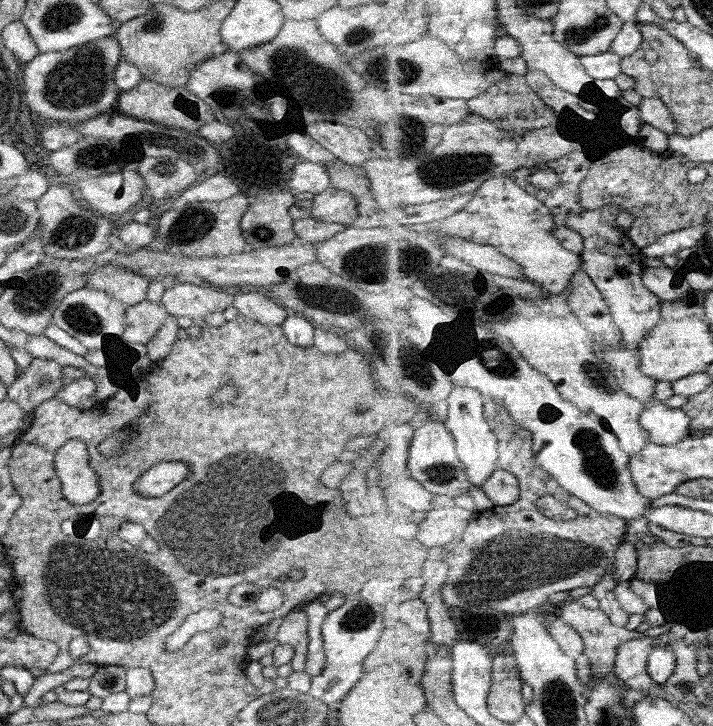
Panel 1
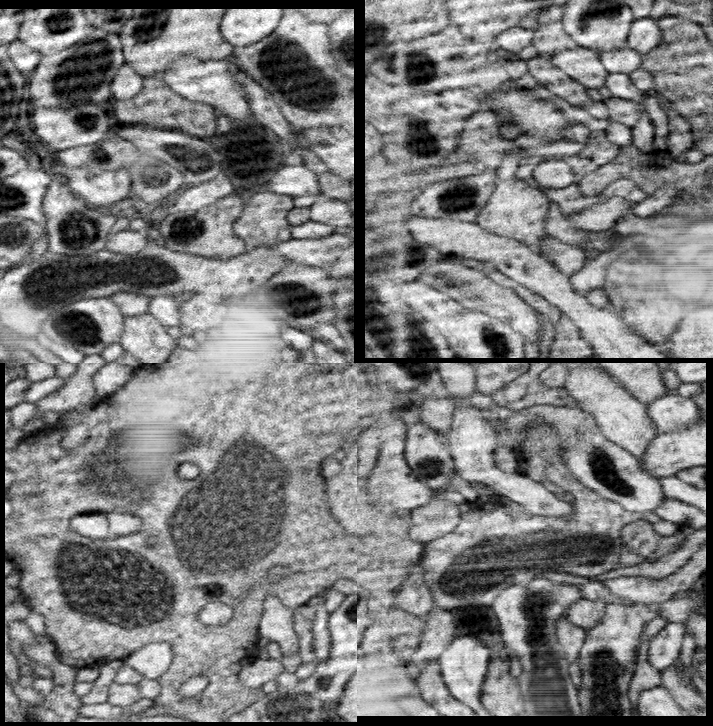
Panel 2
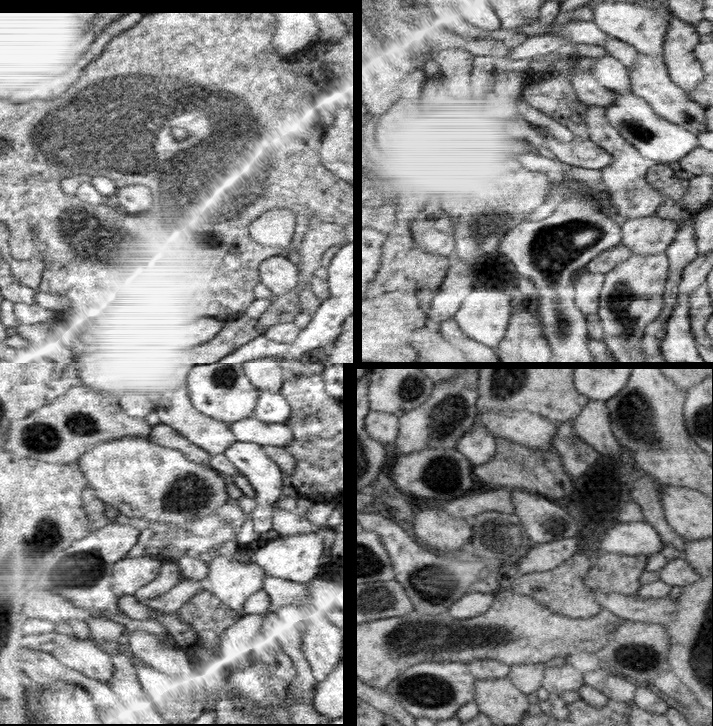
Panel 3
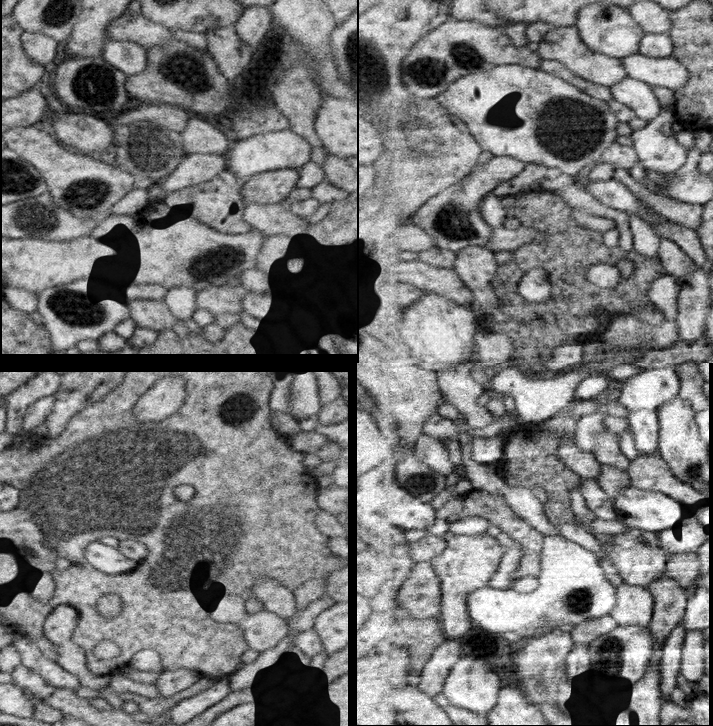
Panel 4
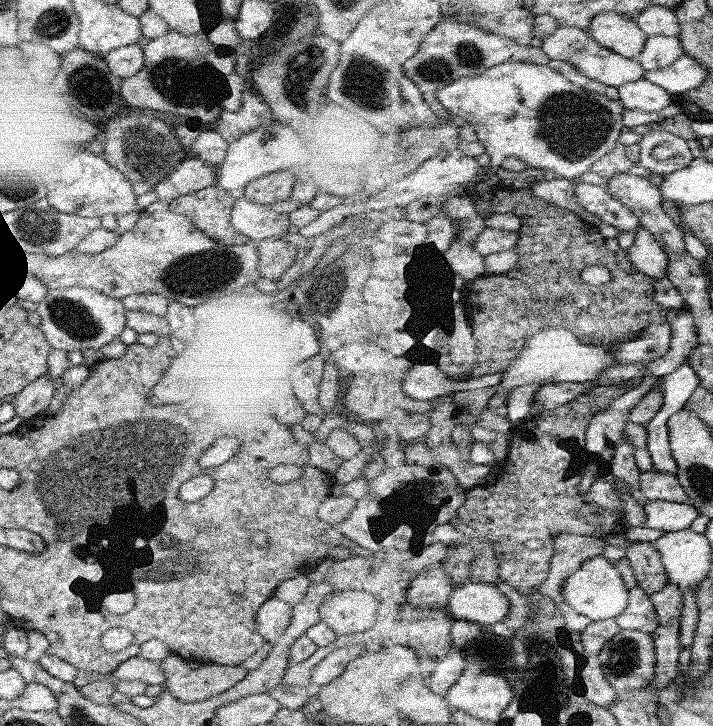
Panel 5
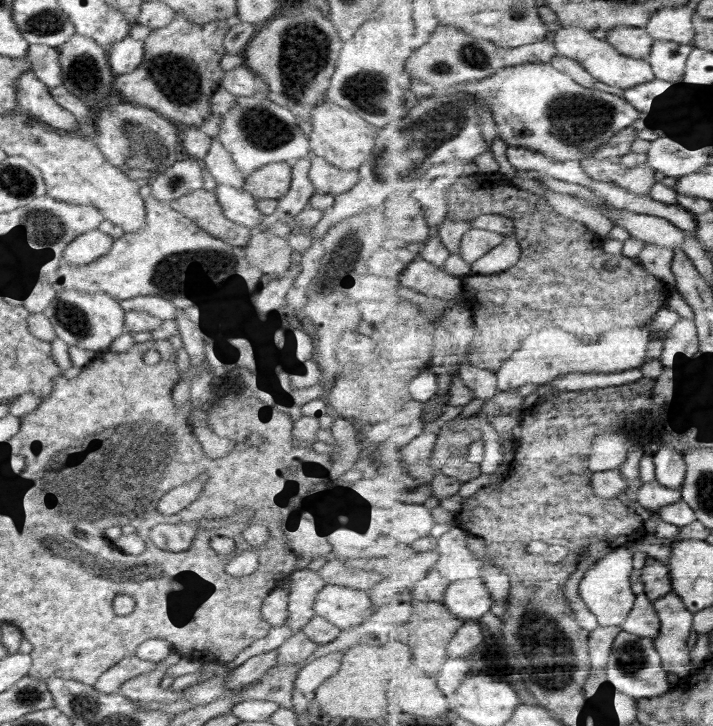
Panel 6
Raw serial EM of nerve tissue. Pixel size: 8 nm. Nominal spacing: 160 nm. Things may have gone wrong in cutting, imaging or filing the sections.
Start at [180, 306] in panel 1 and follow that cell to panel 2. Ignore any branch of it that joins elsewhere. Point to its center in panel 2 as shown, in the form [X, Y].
[197, 315]

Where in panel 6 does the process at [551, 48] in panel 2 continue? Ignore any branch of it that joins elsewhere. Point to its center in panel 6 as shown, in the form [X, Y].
[602, 59]

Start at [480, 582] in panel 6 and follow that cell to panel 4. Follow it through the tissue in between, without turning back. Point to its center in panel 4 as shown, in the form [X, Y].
[574, 589]

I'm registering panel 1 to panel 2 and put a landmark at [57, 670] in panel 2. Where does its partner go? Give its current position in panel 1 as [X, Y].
[52, 675]

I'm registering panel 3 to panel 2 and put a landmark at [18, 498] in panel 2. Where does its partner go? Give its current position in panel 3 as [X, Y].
[4, 156]

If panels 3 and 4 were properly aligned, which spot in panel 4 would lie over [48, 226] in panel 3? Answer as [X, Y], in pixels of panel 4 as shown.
[48, 581]

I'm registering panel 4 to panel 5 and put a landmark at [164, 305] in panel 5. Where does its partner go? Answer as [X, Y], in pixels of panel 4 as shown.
[165, 296]

